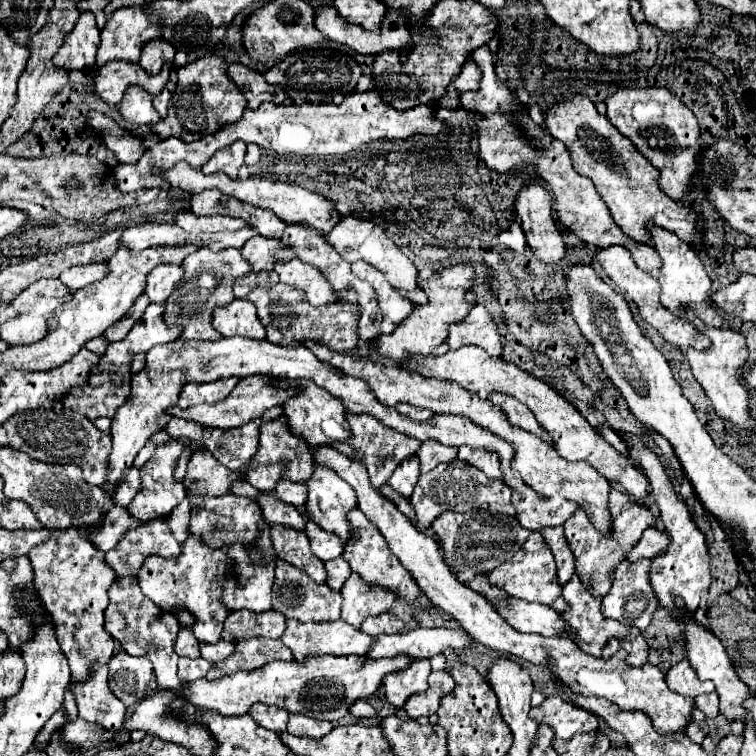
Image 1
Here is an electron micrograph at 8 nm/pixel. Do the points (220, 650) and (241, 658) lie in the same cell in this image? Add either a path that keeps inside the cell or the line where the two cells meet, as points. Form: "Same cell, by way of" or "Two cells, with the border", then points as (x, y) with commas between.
Two cells, with the border (212, 665), (218, 664), (219, 662), (222, 662), (223, 660), (226, 660), (229, 656), (231, 656), (231, 654), (235, 651), (235, 645)

